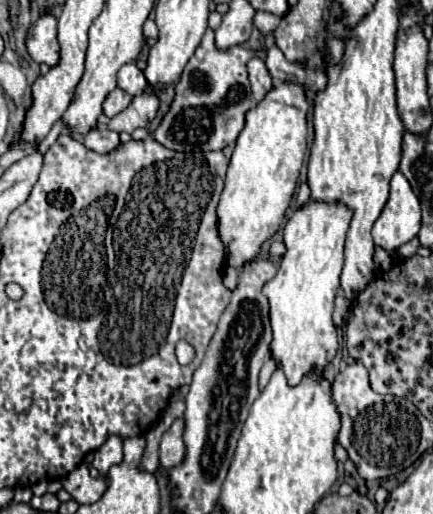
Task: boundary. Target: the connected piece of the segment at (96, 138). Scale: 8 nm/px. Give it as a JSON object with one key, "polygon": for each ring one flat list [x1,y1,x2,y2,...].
{"polygon":[[93,128,85,138,83,144,99,154,107,154,111,152,115,146,119,146,119,134,107,128]]}

